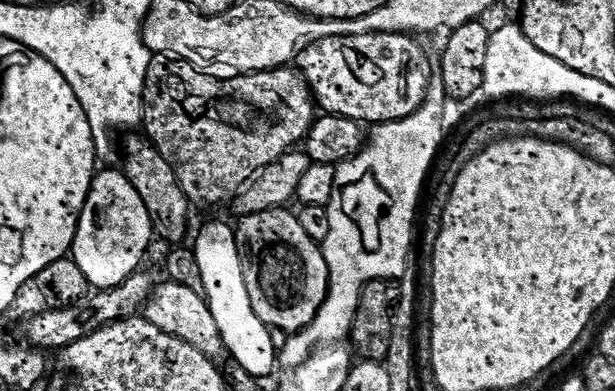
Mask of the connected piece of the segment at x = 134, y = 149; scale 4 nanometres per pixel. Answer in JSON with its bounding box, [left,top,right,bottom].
[122,134,190,246]

